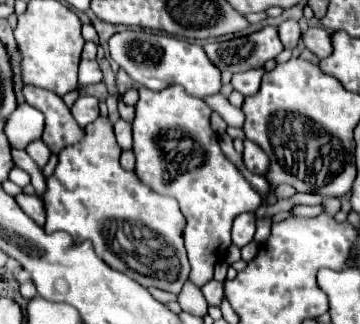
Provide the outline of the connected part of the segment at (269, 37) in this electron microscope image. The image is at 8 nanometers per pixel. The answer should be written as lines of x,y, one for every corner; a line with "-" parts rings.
265,26
249,36
205,44
203,48
219,70
229,70
233,74
261,68
267,60
283,52
275,26

